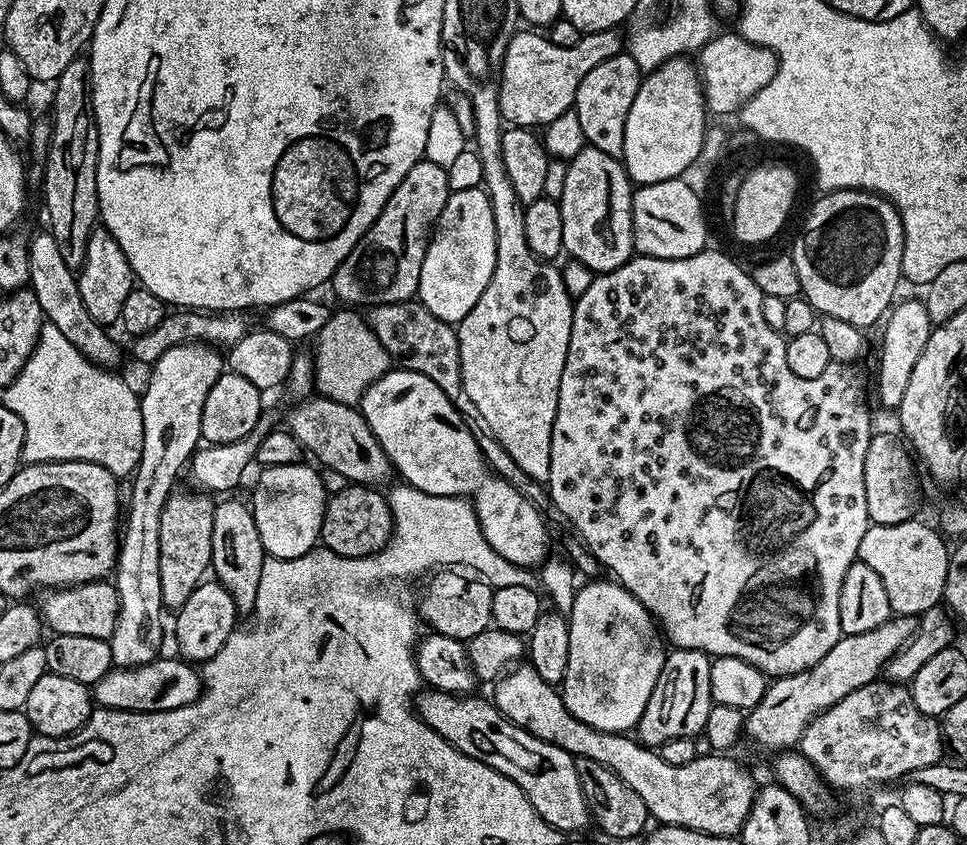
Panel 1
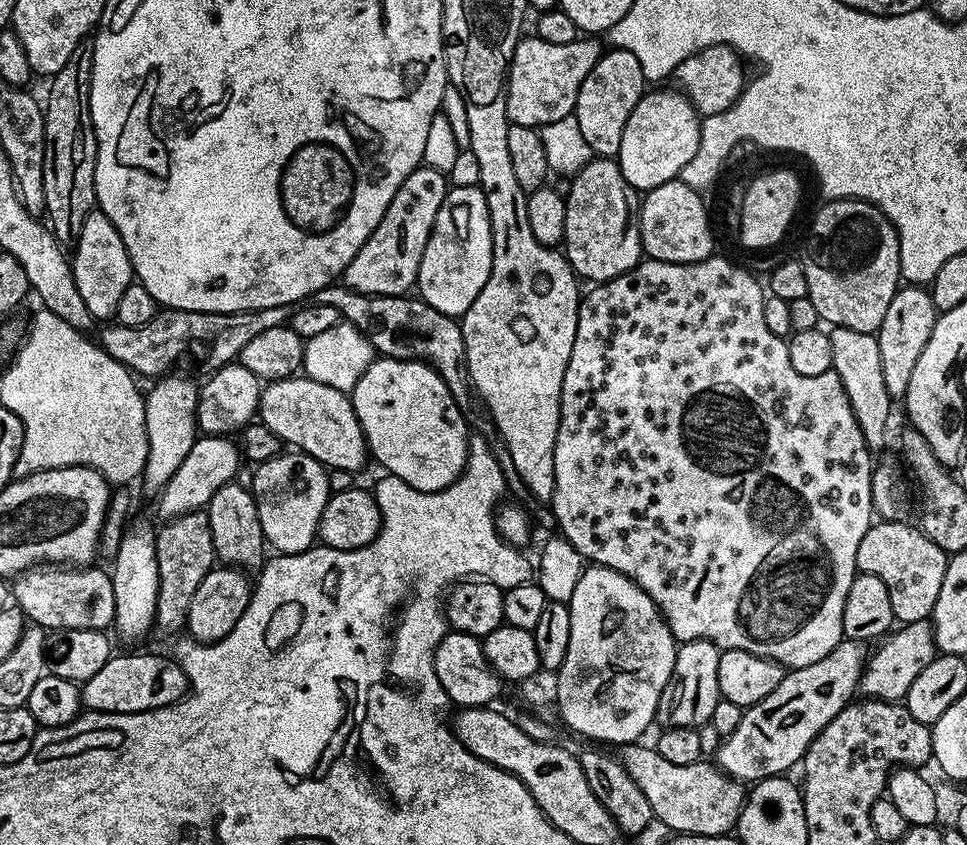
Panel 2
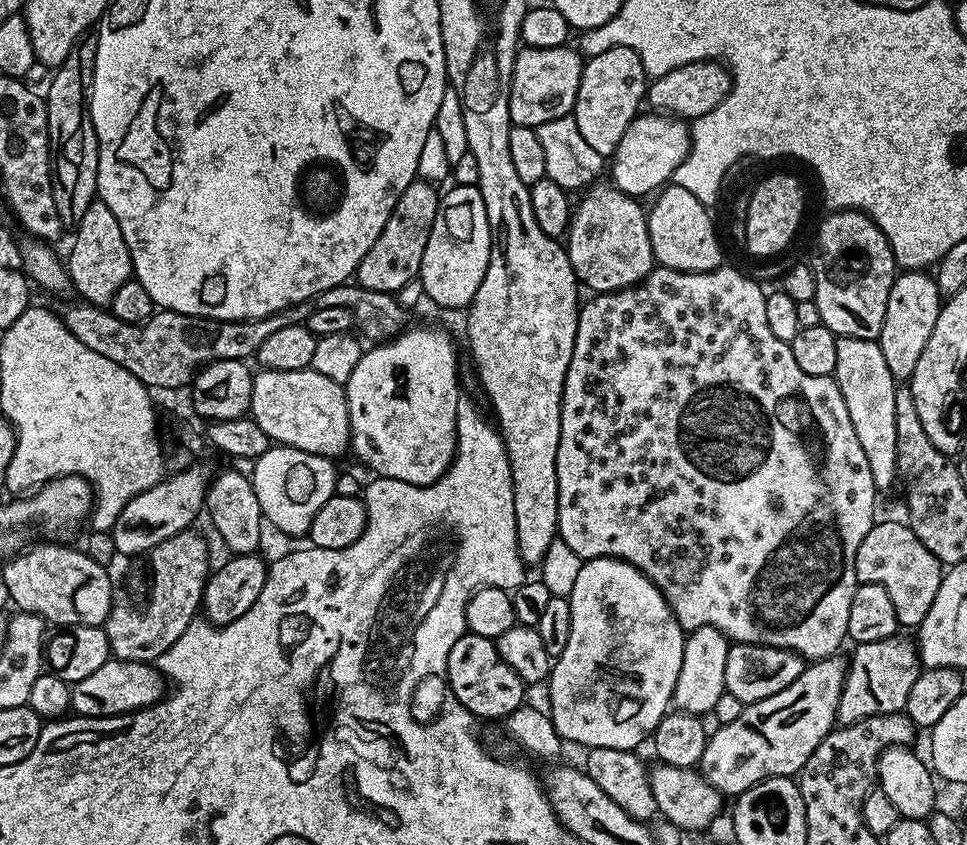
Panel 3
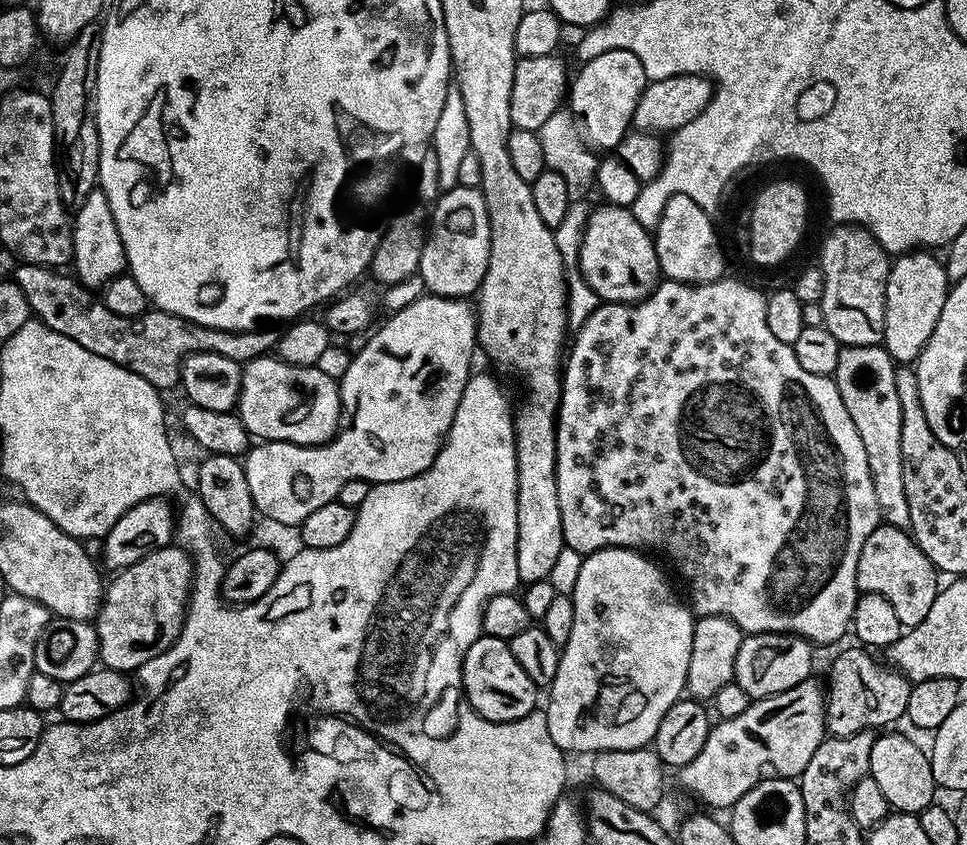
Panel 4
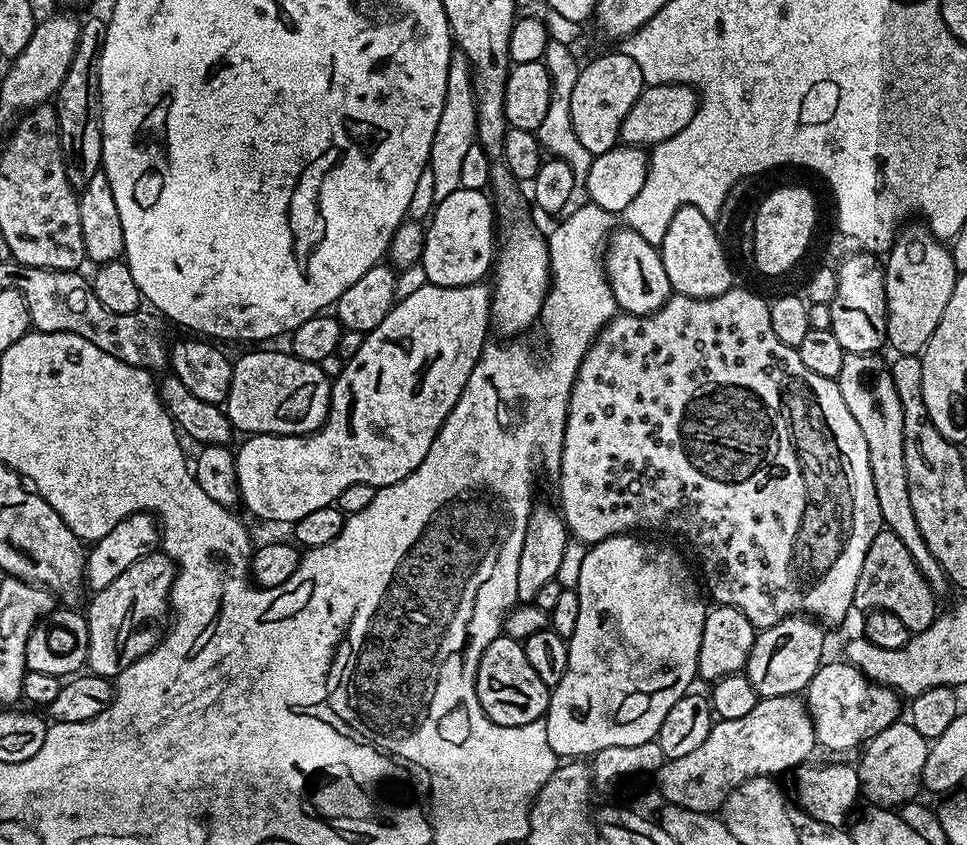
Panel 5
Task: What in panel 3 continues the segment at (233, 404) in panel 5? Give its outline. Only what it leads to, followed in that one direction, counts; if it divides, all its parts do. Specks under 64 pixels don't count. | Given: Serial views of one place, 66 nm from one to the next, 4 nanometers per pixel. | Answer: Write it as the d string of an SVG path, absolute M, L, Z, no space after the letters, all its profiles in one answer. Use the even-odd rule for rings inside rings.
M309 366L302 370L270 370L257 371L252 378L252 407L250 418L266 430L269 441L285 448L297 448L310 454L318 454L329 458L337 458L350 448L352 431L350 430L350 414L348 413L348 393L345 385L334 378L326 378L326 374L318 374Z

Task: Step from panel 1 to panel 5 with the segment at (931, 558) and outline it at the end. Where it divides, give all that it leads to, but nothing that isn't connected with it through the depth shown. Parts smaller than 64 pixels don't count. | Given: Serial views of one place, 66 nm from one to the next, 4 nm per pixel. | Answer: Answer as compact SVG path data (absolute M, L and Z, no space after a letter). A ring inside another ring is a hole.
M881 530L874 542L870 542L870 550L866 550L862 574L858 574L858 586L854 586L853 605L857 609L861 608L861 613L864 614L874 612L877 608L898 614L909 633L915 634L926 630L926 626L936 621L936 600L937 593L933 592L926 578L922 578L914 558L910 558L910 550L902 546L902 538L898 538L893 532Z

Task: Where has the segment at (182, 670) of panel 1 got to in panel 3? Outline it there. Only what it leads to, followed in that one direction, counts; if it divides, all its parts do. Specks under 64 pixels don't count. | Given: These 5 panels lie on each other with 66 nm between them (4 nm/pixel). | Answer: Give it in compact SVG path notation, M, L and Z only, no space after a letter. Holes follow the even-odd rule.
M110 658L94 674L82 678L71 685L71 711L78 716L122 716L126 712L137 712L140 708L149 708L163 700L166 695L166 677L155 663L130 662Z

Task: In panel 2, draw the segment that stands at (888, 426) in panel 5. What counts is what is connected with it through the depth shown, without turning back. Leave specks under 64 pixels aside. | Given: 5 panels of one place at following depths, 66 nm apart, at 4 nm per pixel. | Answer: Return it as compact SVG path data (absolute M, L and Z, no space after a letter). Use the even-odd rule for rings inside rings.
M833 327L828 332L832 371L838 374L842 386L848 395L854 418L862 430L869 449L877 450L888 436L888 415L892 412L894 398L886 390L886 381L882 378L882 354L878 354L878 342L871 332L846 330Z

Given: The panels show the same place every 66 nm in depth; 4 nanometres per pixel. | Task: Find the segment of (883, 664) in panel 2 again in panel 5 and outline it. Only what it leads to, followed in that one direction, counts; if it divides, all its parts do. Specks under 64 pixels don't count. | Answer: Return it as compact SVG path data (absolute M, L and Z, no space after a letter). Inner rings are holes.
M830 660L821 663L806 689L806 707L814 726L816 743L821 749L829 748L832 752L859 749L872 740L874 734L901 719L902 700L897 693L872 683L847 660Z

